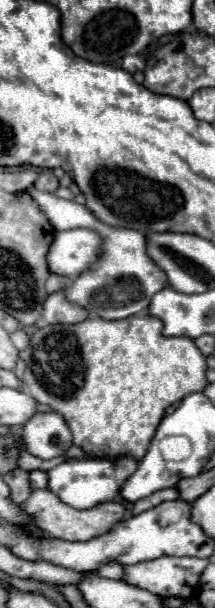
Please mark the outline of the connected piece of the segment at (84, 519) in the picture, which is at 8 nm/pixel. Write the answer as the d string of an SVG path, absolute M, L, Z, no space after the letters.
M34 490L20 508L32 518L32 524L38 530L60 540L90 540L102 532L108 532L116 522L122 520L126 512L122 502L102 502L88 510L76 510L76 508L70 508L68 504L62 504L50 490Z

